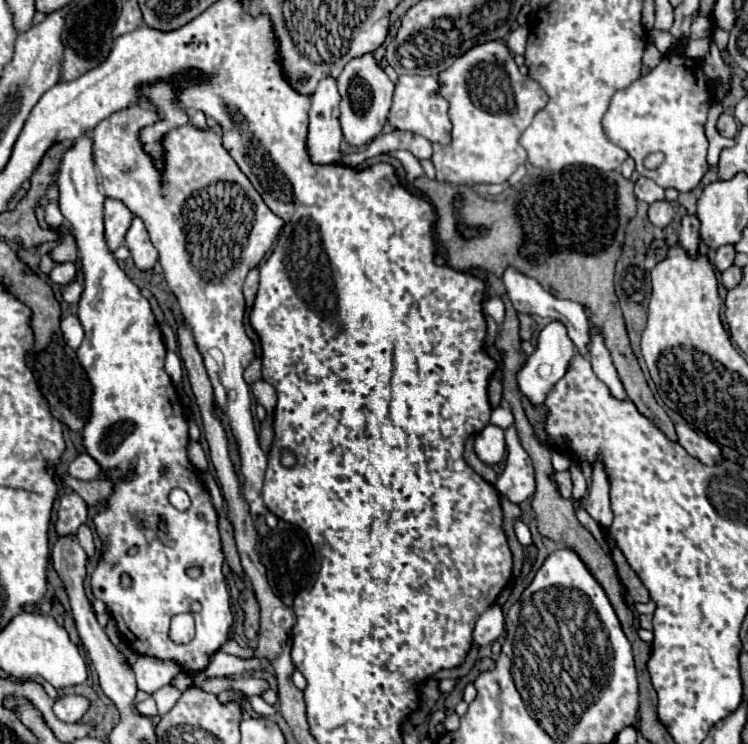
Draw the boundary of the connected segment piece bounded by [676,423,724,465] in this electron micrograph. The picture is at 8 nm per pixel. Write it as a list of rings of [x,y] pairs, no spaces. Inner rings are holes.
[[[678,423],[676,425],[676,433],[678,433],[678,443],[698,461],[702,461],[704,465],[718,465],[724,461],[722,451],[716,443],[712,443],[708,437],[692,431],[686,423]]]

